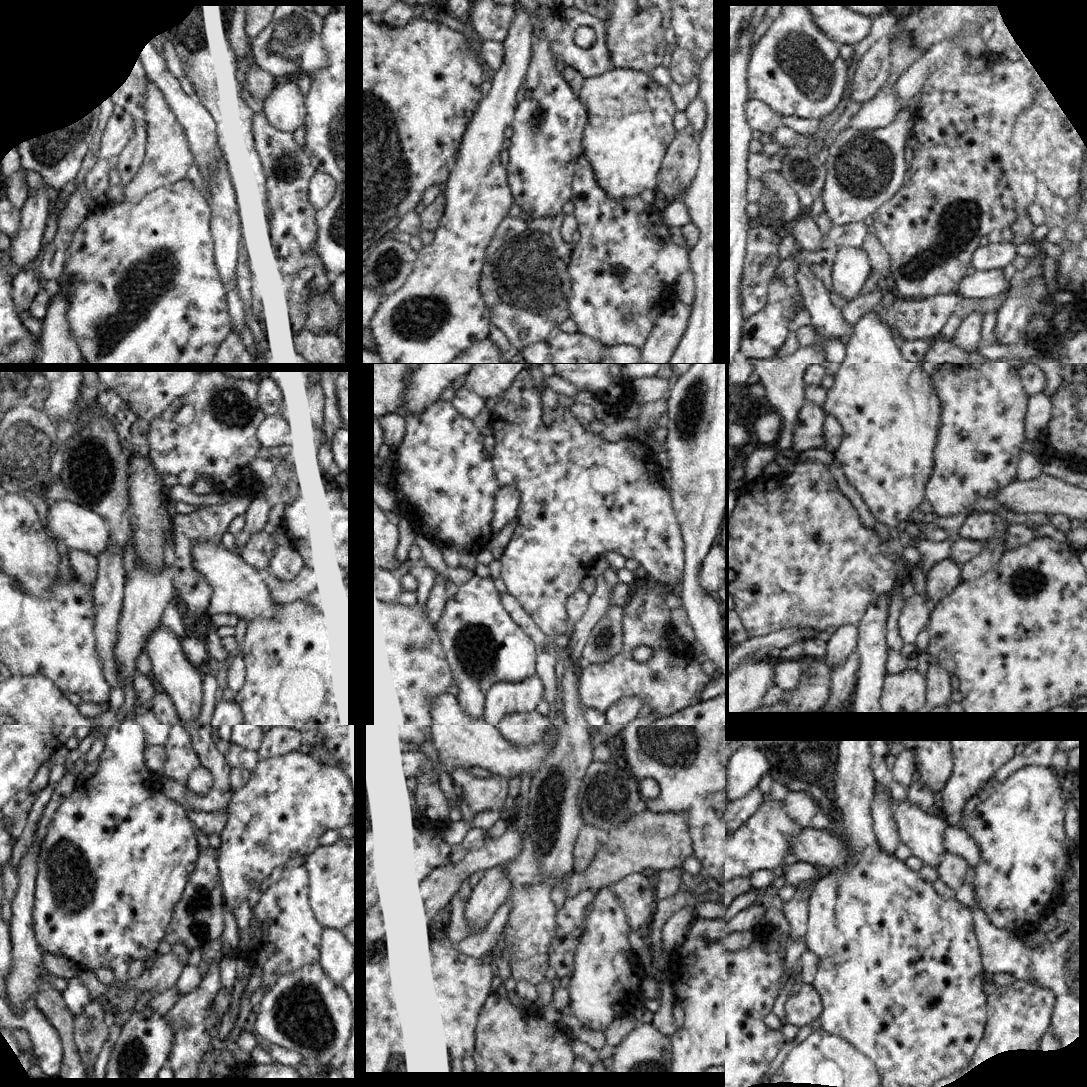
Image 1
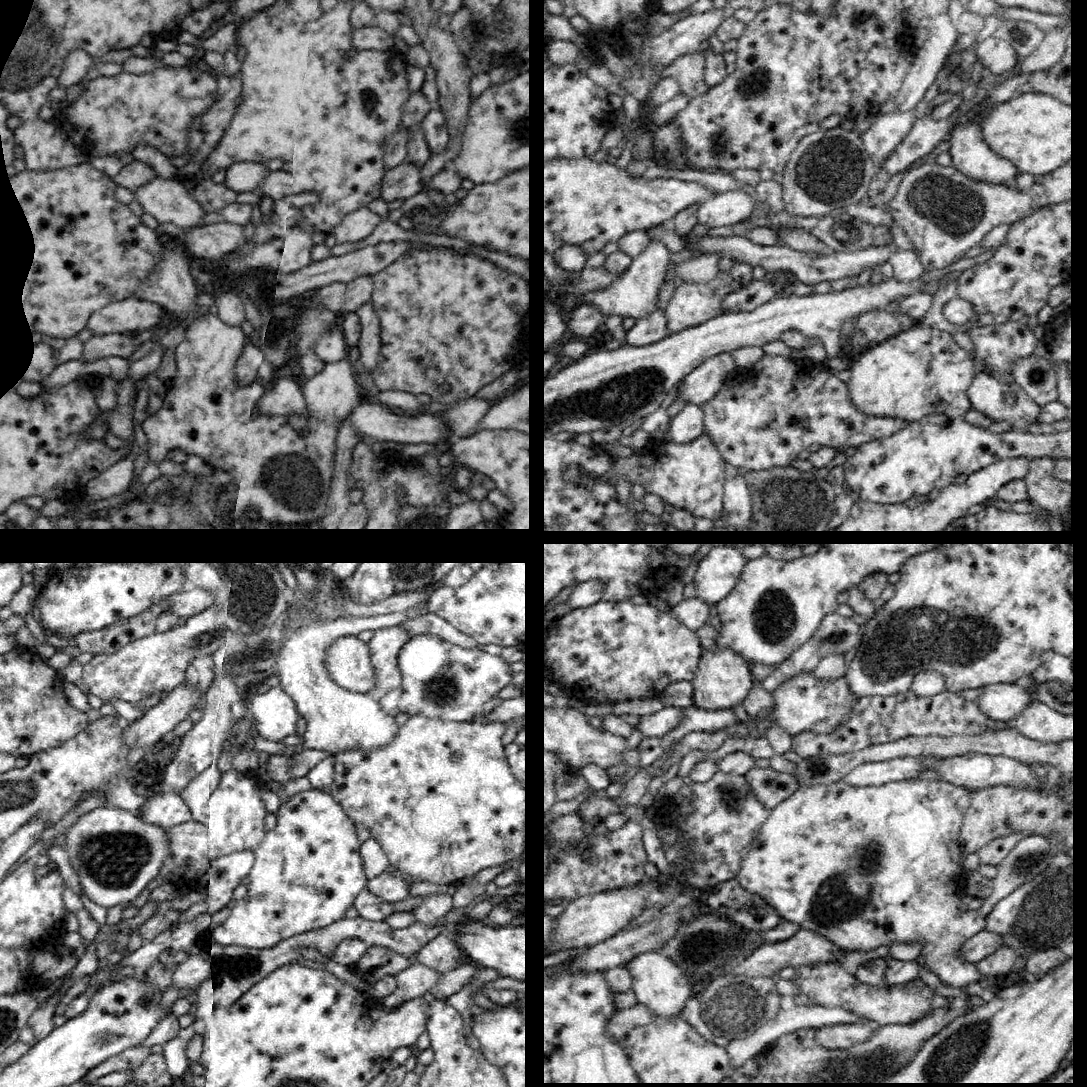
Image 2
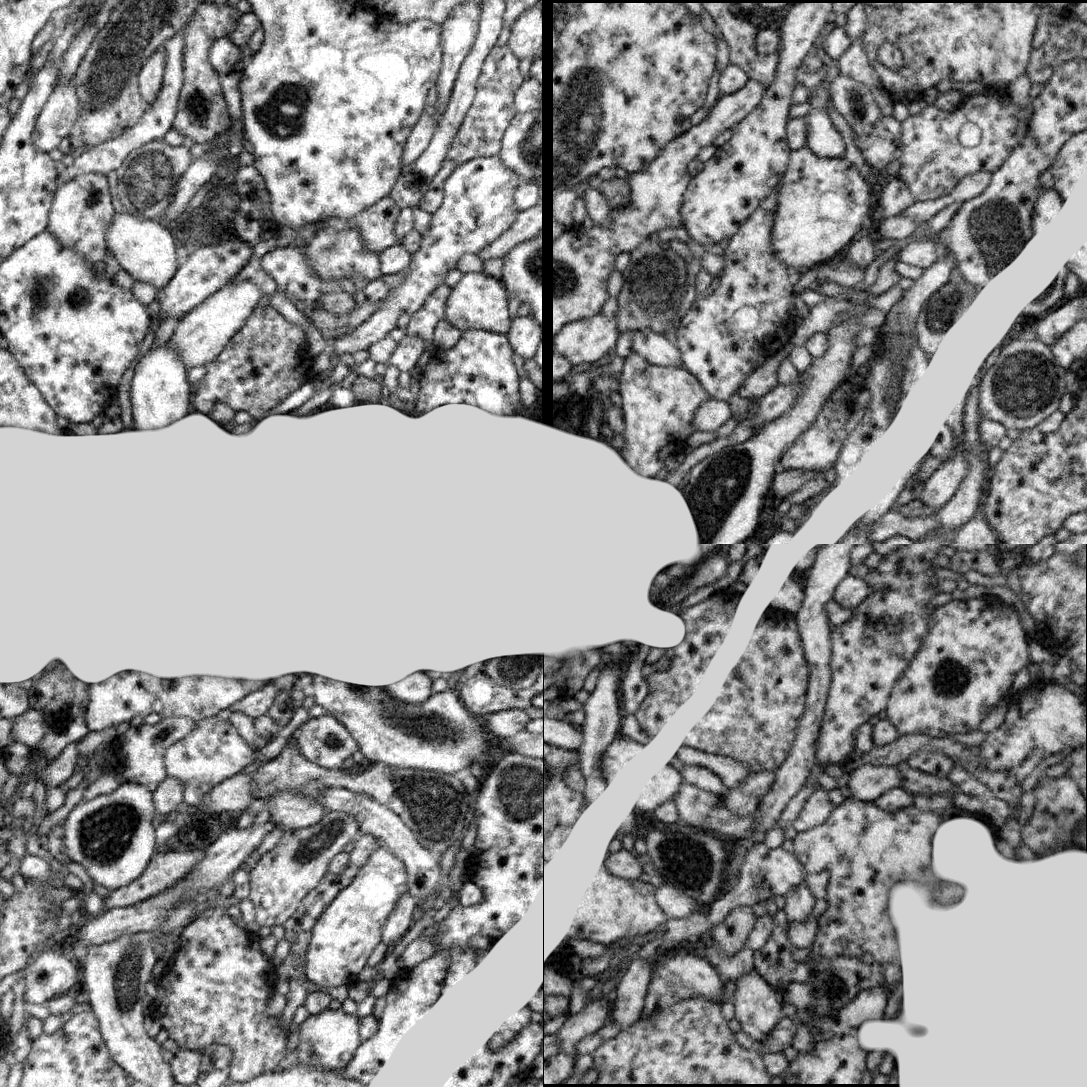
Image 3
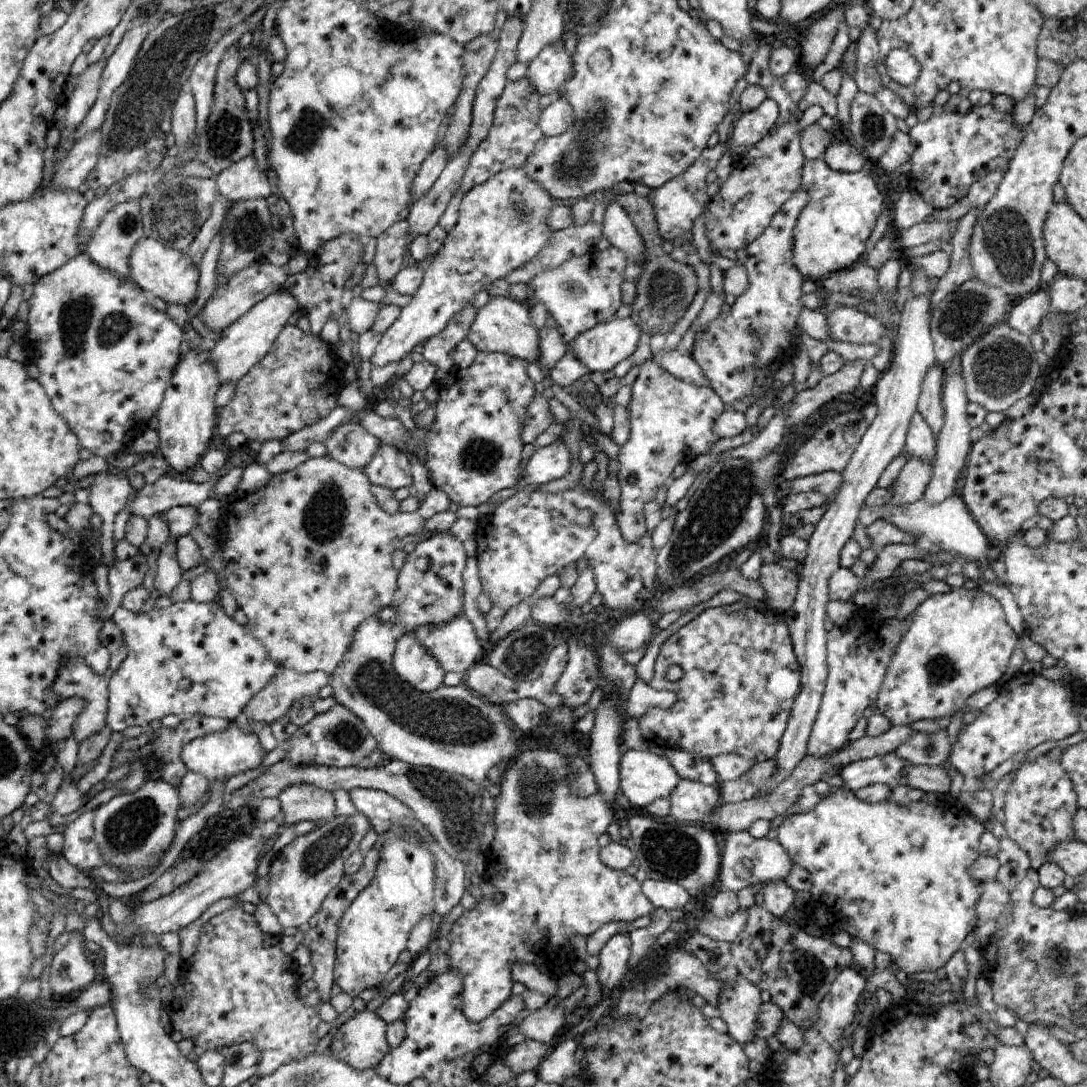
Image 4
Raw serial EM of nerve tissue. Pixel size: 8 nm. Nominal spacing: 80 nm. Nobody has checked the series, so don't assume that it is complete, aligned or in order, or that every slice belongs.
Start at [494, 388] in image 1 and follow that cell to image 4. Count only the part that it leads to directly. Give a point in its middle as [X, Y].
[600, 349]

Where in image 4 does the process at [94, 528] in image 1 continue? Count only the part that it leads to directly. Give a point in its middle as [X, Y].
[160, 271]

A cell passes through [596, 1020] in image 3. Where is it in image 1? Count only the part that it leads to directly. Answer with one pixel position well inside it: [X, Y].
[797, 913]

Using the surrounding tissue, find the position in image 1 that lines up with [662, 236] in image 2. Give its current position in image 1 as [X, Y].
[836, 343]

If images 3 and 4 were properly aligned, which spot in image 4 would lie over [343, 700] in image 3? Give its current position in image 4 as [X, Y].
[355, 694]

